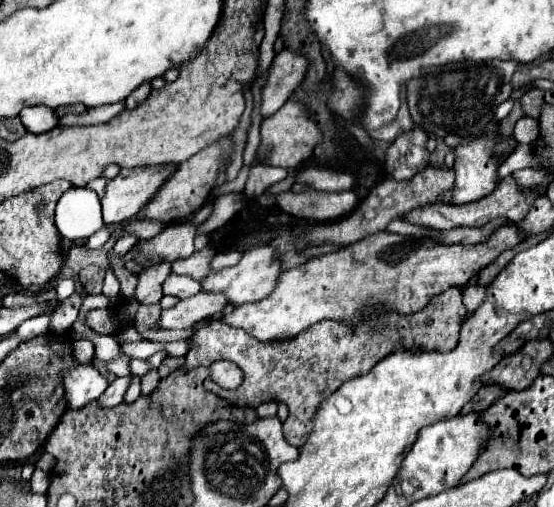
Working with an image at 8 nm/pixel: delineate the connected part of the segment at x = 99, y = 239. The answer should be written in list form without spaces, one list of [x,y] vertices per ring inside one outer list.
[[[103,226],[99,232],[95,232],[93,236],[87,238],[85,246],[87,248],[101,248],[109,240],[109,232],[111,232],[111,226]]]

